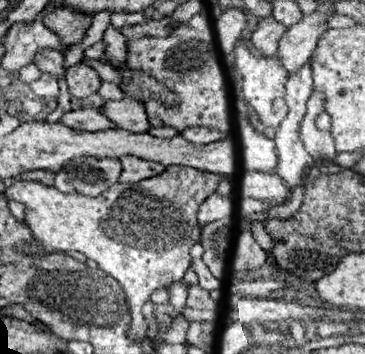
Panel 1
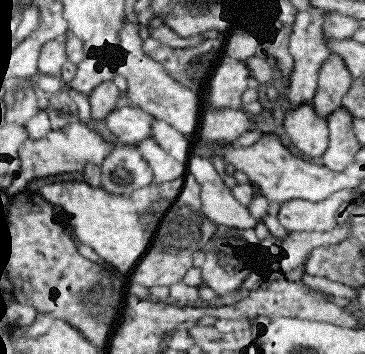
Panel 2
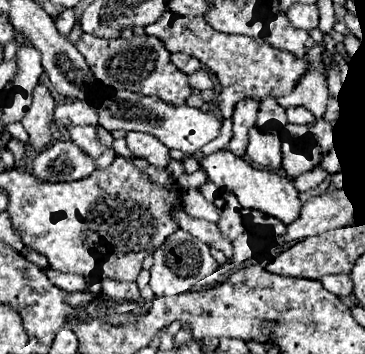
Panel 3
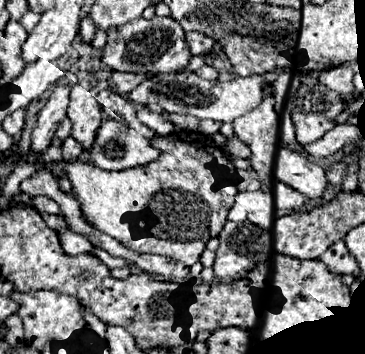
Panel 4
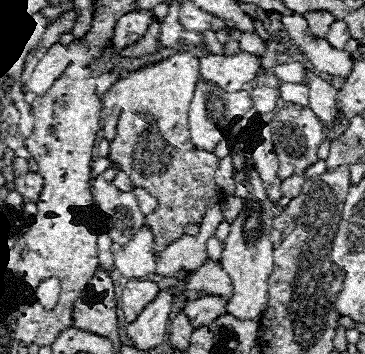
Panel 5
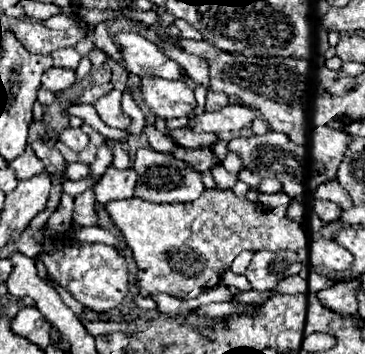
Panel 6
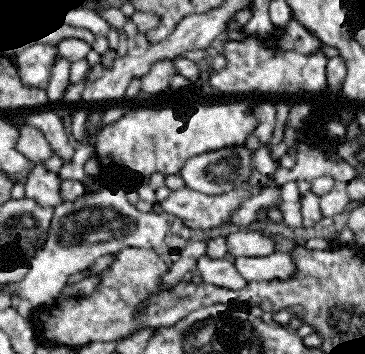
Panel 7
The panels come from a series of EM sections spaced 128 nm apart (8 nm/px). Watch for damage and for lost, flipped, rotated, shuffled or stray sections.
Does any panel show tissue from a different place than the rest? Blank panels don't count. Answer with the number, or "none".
none

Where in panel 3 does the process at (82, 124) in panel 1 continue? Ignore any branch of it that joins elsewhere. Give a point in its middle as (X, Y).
(75, 114)

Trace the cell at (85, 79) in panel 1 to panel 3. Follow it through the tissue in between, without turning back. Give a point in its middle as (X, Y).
(37, 121)

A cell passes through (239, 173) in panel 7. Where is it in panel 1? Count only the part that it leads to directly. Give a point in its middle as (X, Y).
(95, 180)

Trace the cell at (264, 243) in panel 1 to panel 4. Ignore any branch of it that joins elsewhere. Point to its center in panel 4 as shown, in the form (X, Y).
(338, 260)

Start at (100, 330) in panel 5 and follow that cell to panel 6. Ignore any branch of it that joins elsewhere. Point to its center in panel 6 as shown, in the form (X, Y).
(341, 298)

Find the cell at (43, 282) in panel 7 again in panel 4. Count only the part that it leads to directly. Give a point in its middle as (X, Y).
(185, 93)

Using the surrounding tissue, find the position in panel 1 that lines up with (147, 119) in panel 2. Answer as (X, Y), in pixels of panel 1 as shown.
(126, 114)

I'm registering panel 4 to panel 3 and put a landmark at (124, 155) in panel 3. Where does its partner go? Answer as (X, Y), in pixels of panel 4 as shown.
(147, 127)

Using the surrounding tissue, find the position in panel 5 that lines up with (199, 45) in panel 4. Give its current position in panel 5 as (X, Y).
(290, 199)

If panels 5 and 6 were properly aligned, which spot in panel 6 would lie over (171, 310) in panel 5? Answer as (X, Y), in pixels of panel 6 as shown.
(330, 216)

